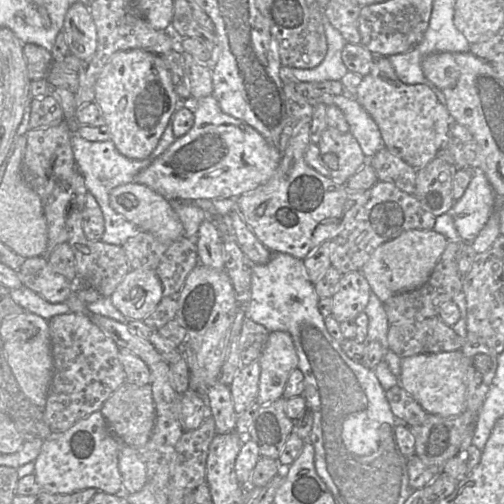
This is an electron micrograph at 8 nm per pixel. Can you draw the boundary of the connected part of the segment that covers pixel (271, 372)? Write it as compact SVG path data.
M270 333L259 358L260 379L256 401L262 406L283 397L291 372L298 366L293 340L289 333Z

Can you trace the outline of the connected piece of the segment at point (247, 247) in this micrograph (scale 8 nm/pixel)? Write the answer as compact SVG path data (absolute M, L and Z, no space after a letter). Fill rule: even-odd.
M233 211L223 218L226 219L241 250L252 263L265 264L270 260L272 252L257 239L238 211Z

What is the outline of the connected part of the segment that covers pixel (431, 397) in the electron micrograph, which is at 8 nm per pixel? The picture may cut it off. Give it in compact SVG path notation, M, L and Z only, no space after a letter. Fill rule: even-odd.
M461 349L431 354L417 354L401 360L400 385L427 413L444 417L460 415L466 404L467 360Z

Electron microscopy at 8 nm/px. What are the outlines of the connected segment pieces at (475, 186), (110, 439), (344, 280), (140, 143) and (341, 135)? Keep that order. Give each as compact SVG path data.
M474 170L464 194L447 213L453 215L461 239L471 242L496 208L497 198L486 176L480 170Z
M94 412L65 431L52 432L43 441L33 462L33 475L42 491L51 494L73 494L88 488L111 495L122 494L123 483L118 466L120 445L109 431L101 412Z
M360 271L349 272L339 280L336 292L331 297L333 316L339 323L355 319L364 312L372 290Z
M142 49L119 51L109 60L96 81L94 102L99 106L109 129L110 141L123 156L134 160L145 159L152 153L180 106L171 73L163 58L157 53Z
M327 127L317 143L321 159L330 170L330 178L338 184L345 184L368 159L359 143L349 132L340 132Z

